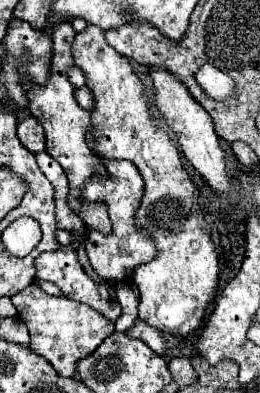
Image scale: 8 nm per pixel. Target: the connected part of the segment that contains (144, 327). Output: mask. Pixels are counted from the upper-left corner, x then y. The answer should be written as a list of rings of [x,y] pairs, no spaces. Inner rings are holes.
[[[136,320],[136,324],[126,334],[144,340],[156,354],[164,354],[164,350],[166,350],[166,342],[164,342],[162,332],[152,328],[152,326],[148,326],[148,324],[144,324],[142,320]]]

